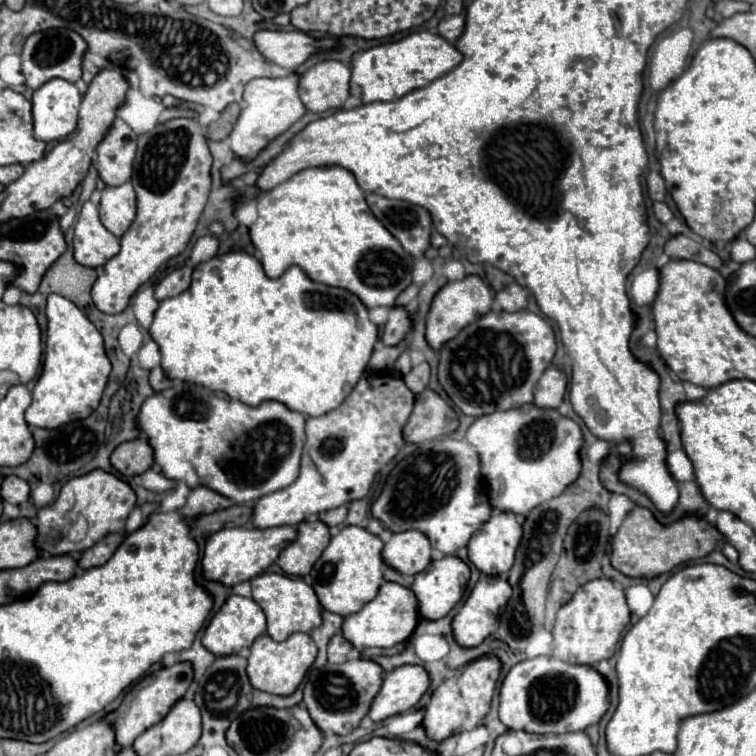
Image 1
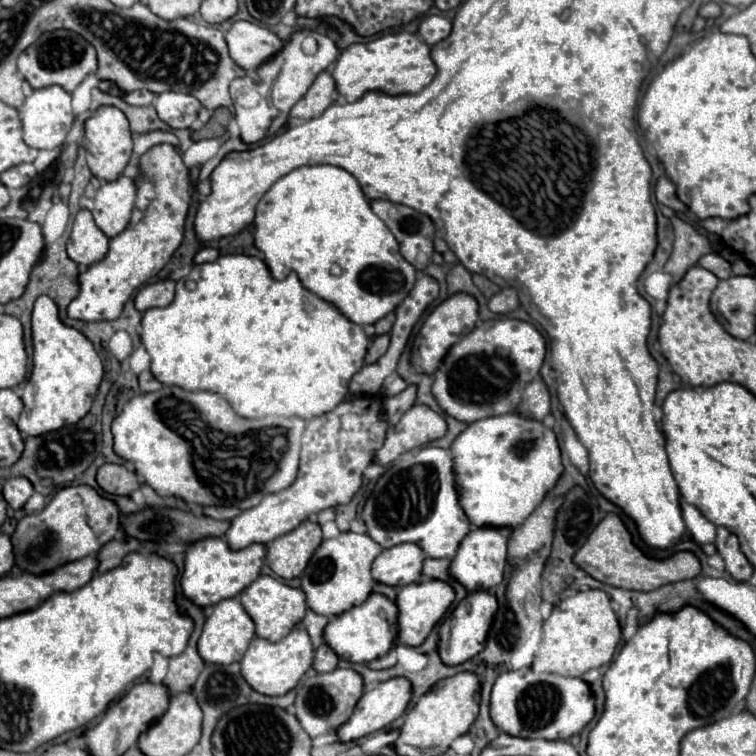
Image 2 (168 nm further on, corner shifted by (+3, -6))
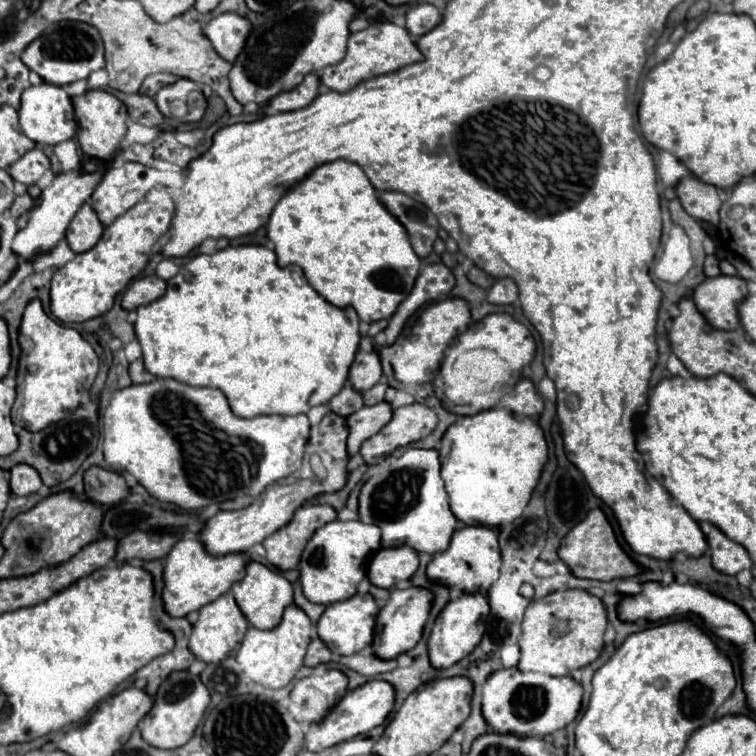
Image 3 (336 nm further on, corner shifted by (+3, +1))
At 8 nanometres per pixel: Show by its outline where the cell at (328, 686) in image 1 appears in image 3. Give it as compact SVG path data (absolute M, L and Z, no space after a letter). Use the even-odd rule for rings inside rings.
M339 669L325 675L309 675L299 679L289 693L289 713L301 723L321 721L329 709L347 693L347 677Z

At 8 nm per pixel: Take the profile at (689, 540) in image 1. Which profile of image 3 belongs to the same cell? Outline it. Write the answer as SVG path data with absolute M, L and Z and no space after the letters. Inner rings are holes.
M591 509L583 521L579 521L563 539L559 545L559 559L569 567L569 571L575 577L585 577L585 579L597 579L597 581L613 581L621 577L633 577L641 571L637 563L631 561L631 557L621 549L621 545L615 539L615 533L605 519L603 511Z

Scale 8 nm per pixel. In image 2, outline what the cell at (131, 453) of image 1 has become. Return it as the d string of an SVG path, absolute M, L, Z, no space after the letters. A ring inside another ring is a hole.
M103 464L97 472L97 482L105 492L121 496L129 496L139 488L139 476L123 464Z

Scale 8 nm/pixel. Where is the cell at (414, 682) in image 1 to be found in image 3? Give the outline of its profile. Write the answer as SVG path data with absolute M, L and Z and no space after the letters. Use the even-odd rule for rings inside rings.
M369 681L353 691L347 691L345 697L319 723L311 723L305 735L305 747L309 751L323 751L341 741L347 741L347 739L353 739L357 735L371 731L373 727L385 721L385 717L389 715L393 707L393 701L395 701L395 693L387 681Z

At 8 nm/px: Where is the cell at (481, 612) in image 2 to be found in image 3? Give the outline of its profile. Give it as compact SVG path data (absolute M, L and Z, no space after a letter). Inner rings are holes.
M463 593L457 599L451 599L445 605L445 609L437 615L433 631L427 639L431 665L435 669L447 669L457 661L461 661L463 657L467 657L483 637L483 631L485 631L483 619L487 617L487 613L489 613L489 603L487 603L487 597L481 593Z

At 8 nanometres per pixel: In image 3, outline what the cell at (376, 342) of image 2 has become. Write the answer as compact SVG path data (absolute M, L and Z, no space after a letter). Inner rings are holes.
M359 351L355 355L355 361L349 369L349 383L355 391L365 393L373 385L377 385L381 379L381 361L377 351Z

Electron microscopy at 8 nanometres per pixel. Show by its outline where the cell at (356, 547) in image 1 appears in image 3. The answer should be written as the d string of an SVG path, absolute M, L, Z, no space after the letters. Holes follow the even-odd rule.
M339 519L323 525L307 541L301 555L299 581L305 597L321 605L353 597L357 593L357 583L365 579L369 557L379 549L381 549L381 529L377 529L377 525L367 525L363 521L339 521Z

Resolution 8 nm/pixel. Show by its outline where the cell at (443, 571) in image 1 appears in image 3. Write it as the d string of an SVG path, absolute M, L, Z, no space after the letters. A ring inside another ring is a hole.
M407 587L407 589L393 589L385 607L379 609L375 621L375 637L373 637L373 653L379 659L397 659L401 653L411 651L423 631L423 625L429 617L429 609L433 603L433 595L421 587Z

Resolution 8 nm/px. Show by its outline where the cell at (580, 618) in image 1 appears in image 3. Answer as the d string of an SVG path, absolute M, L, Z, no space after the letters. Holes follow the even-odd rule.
M581 589L555 591L539 601L531 601L521 623L521 659L517 669L523 673L541 671L547 675L569 675L573 669L581 669L601 655L605 629L607 617L601 599Z

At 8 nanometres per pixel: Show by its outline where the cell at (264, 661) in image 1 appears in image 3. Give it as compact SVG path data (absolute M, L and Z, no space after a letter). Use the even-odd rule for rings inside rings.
M289 605L277 627L273 627L269 631L261 631L255 627L247 629L247 633L241 641L241 647L237 651L237 663L241 665L241 669L245 671L245 675L251 681L255 681L267 689L281 689L291 683L291 679L303 665L303 657L305 657L307 645L311 641L311 633L313 633L313 623L307 617L307 613L297 605Z

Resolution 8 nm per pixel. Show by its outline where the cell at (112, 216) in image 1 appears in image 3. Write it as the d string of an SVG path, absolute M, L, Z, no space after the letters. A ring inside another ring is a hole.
M125 163L121 167L111 167L93 191L91 207L99 215L99 221L107 227L119 215L139 203L157 181L159 171L149 169L141 163Z

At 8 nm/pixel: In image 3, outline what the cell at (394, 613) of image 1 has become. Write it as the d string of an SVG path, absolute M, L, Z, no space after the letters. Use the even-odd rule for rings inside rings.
M353 595L351 599L337 601L325 607L323 615L317 621L317 635L323 641L323 645L337 655L353 655L361 651L363 647L371 645L373 641L373 627L375 627L375 617L377 617L377 603L375 599L367 595Z

